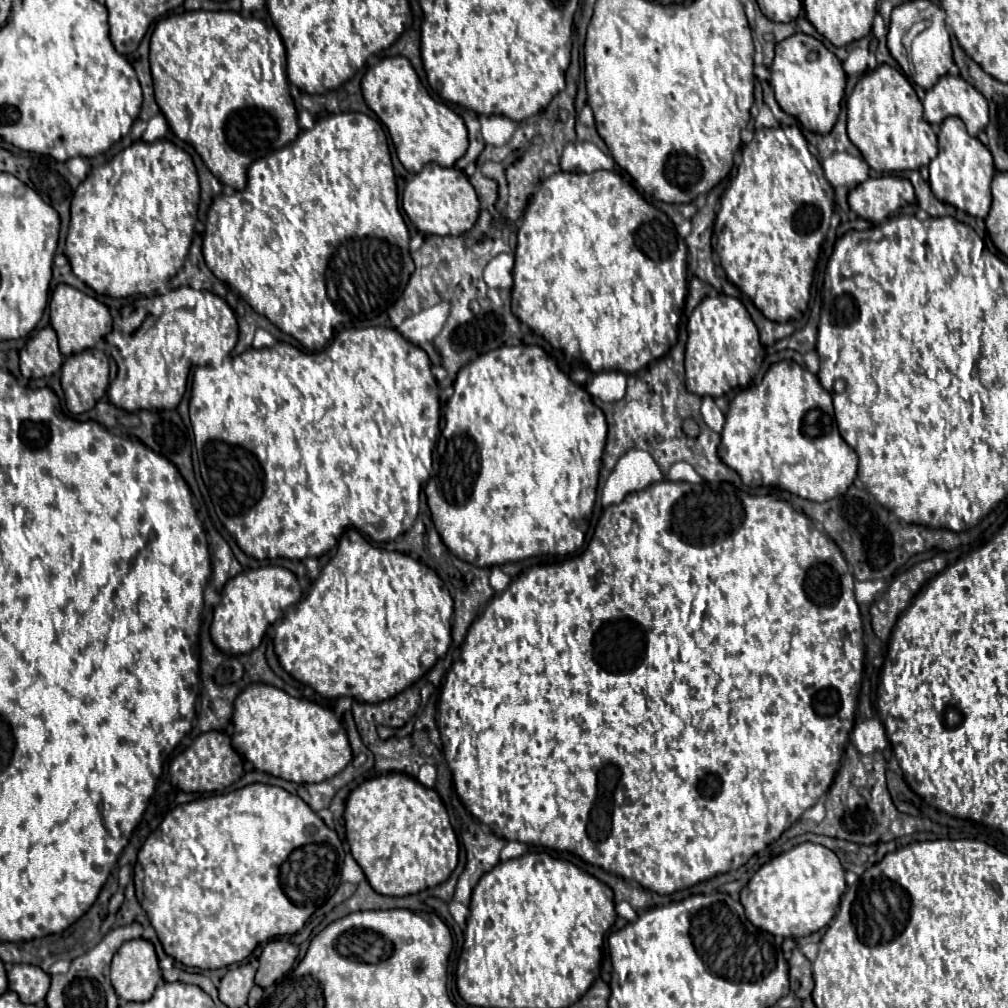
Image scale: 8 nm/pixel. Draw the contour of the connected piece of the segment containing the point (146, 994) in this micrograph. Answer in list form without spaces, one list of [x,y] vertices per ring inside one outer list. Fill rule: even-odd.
[[[131,939],[119,947],[111,963],[111,983],[123,1001],[147,1001],[161,981],[155,949],[145,939]]]

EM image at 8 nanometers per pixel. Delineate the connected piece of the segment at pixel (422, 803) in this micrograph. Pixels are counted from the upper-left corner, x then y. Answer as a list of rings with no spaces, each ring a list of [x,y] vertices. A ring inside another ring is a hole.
[[[387,773],[365,781],[355,791],[351,791],[343,817],[345,817],[347,841],[349,845],[353,845],[351,855],[363,869],[369,885],[381,895],[403,897],[435,887],[443,883],[457,865],[459,843],[451,827],[449,813],[441,797],[433,789],[421,785],[415,777],[409,777],[405,773]]]

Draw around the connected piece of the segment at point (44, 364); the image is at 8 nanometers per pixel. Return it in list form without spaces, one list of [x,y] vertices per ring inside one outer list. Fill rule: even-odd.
[[[45,327],[37,331],[27,347],[21,351],[21,373],[27,379],[39,379],[53,375],[61,369],[63,357],[57,347],[57,335],[53,327]]]

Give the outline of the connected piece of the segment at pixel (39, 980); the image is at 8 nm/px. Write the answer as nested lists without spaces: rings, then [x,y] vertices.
[[[17,963],[9,971],[9,989],[19,993],[19,999],[23,1003],[43,1005],[45,995],[49,991],[49,973],[45,973],[41,967]]]

